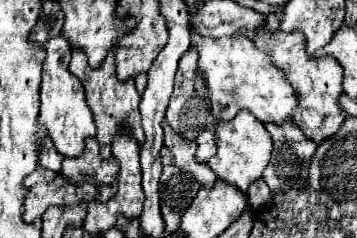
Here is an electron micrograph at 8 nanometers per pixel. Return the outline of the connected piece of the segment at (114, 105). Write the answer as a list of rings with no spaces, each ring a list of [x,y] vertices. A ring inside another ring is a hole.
[[[74,51],[72,61],[70,61],[70,71],[82,81],[82,85],[86,89],[86,101],[88,101],[88,107],[92,109],[92,113],[94,113],[94,121],[96,121],[96,127],[98,127],[96,139],[98,139],[98,145],[100,145],[102,159],[112,157],[110,143],[112,143],[114,135],[118,131],[122,131],[122,129],[128,129],[130,135],[138,141],[138,145],[142,145],[144,143],[144,131],[142,131],[142,125],[140,125],[140,111],[138,111],[140,95],[138,95],[138,91],[134,87],[134,79],[130,79],[130,81],[118,81],[116,79],[114,51],[108,51],[102,65],[96,67],[96,69],[92,69],[88,65],[86,55],[82,51]]]

